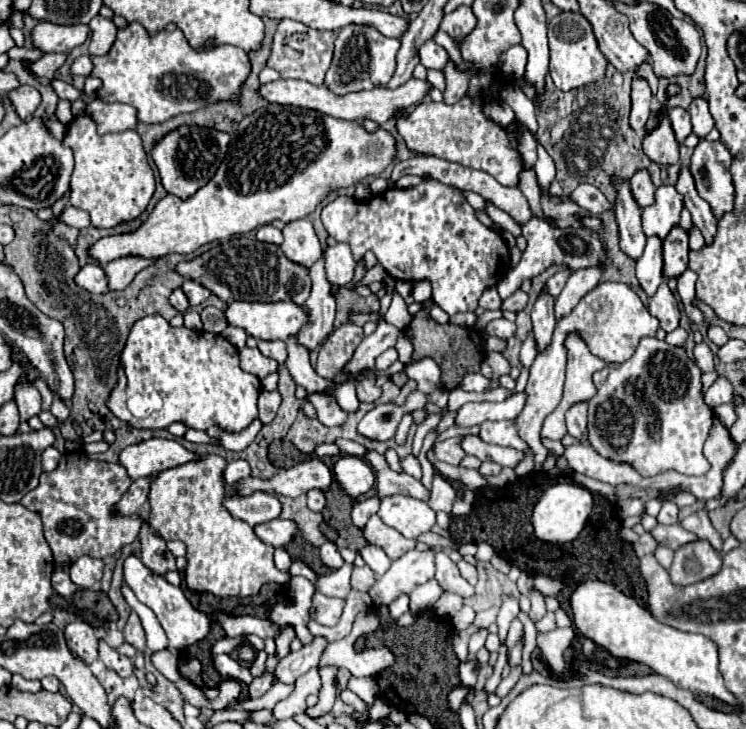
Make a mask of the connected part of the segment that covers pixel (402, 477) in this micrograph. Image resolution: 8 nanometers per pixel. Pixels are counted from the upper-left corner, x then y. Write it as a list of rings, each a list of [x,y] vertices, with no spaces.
[[[373,450],[367,452],[365,460],[373,466],[375,470],[375,476],[377,476],[377,490],[379,490],[379,498],[385,498],[385,496],[393,496],[393,494],[405,494],[405,496],[413,496],[417,500],[423,500],[427,502],[431,492],[415,478],[411,478],[409,474],[401,472],[393,472],[385,458]]]

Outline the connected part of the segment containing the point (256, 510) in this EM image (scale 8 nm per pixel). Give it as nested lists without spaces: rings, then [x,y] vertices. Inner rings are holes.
[[[255,492],[253,496],[237,496],[229,494],[225,498],[225,508],[239,520],[247,524],[261,524],[281,514],[281,502],[277,496],[269,496],[265,492]]]

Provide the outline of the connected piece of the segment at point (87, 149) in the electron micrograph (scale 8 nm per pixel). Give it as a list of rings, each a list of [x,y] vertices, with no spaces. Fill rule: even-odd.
[[[79,114],[67,124],[63,144],[75,154],[75,170],[71,176],[69,202],[91,216],[91,226],[113,228],[117,224],[137,220],[155,192],[155,176],[147,160],[143,142],[135,130],[99,134],[89,114]]]

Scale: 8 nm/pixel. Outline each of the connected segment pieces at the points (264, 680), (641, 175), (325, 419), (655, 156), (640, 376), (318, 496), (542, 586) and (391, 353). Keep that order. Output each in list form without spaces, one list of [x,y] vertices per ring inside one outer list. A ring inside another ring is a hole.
[[[267,662],[267,672],[261,676],[261,678],[255,678],[251,684],[249,684],[249,696],[263,696],[271,686],[273,686],[273,668],[275,668],[277,662]]]
[[[637,172],[631,180],[631,194],[635,198],[635,202],[641,208],[647,208],[655,202],[655,188],[649,180],[649,172]]]
[[[309,396],[309,402],[315,406],[317,420],[323,426],[341,426],[347,420],[347,414],[341,412],[341,408],[337,408],[329,396]]]
[[[669,118],[661,120],[657,132],[651,132],[643,138],[643,150],[655,164],[677,164],[679,162],[679,142],[669,128]]]
[[[643,338],[635,354],[621,364],[607,364],[593,376],[597,396],[589,400],[589,444],[601,456],[633,464],[641,476],[655,476],[665,470],[677,470],[687,476],[709,472],[709,462],[703,456],[705,436],[713,426],[711,408],[701,394],[701,370],[693,364],[683,348],[669,346],[657,338]]]
[[[309,490],[307,492],[307,506],[315,512],[321,512],[325,506],[325,496],[321,490]]]
[[[537,576],[533,586],[535,586],[539,592],[543,592],[545,596],[555,596],[555,594],[563,588],[563,584],[561,584],[559,580],[553,580],[553,578],[549,578],[549,576]]]
[[[391,348],[391,350],[387,350],[385,354],[381,354],[379,358],[377,358],[377,362],[375,362],[375,368],[379,370],[379,372],[385,372],[393,362],[397,360],[397,350],[395,348]]]

